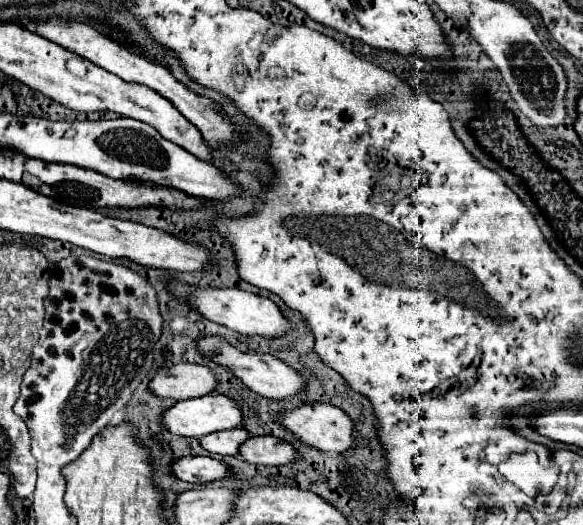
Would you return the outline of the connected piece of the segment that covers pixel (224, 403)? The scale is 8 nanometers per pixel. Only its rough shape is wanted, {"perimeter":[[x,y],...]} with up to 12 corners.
{"perimeter":[[225,395],[177,401],[161,413],[169,433],[233,429],[241,411]]}

